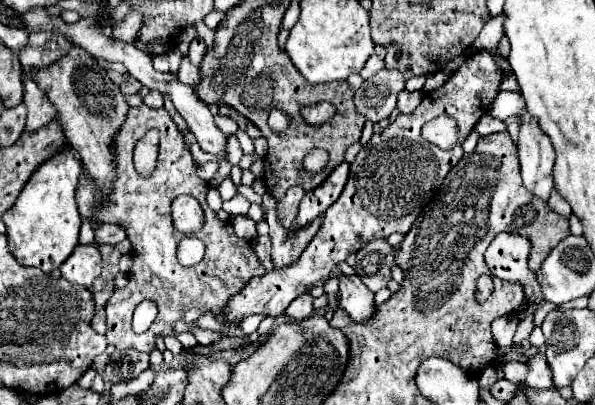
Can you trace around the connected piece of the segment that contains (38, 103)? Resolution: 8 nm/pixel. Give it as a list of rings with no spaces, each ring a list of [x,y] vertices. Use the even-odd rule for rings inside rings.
[[[24,75],[24,101],[28,109],[26,131],[36,131],[36,127],[44,127],[48,119],[56,117],[56,107],[48,101],[46,93],[36,85],[30,75]]]

